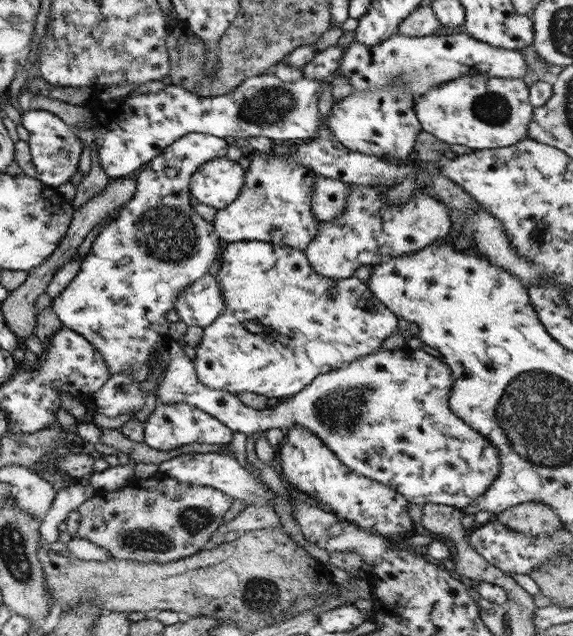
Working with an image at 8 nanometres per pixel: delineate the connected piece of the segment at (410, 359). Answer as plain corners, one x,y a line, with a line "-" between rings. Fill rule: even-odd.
172,339
167,347
167,359
169,361
162,380
154,389
157,403
192,405
217,418
225,427
246,435
264,433
268,429
286,431
294,425
300,425
318,437
353,473
389,486
400,493
408,504
423,506
425,503
435,503
465,509
485,493
498,476
500,463
497,449
449,409
448,399
455,380
450,369
445,367
443,361
421,349
402,347
387,351
378,348
366,357
359,357
339,369
315,376
300,392
275,406
260,410
243,405
232,393
209,389
201,384
196,378
192,361

